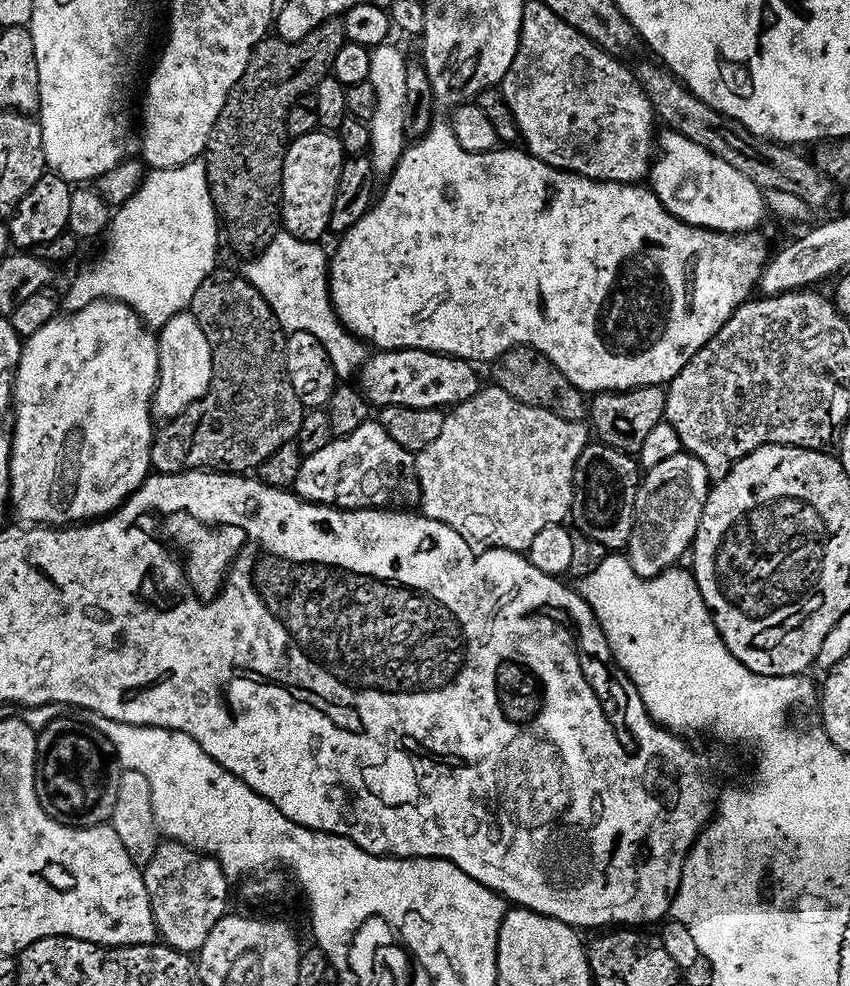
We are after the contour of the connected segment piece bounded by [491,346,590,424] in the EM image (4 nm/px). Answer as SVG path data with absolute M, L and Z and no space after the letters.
M523 346L512 348L495 361L491 368L492 376L496 379L493 380L495 387L526 406L550 410L550 414L558 414L558 418L566 418L575 424L581 423L589 415L590 404L585 393L579 392L574 382L570 382L570 378L566 378L562 370L558 370L558 366L554 366L554 362L550 362L550 358L538 350Z

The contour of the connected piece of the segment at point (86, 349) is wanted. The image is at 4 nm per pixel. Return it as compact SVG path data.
M99 300L86 310L61 315L51 320L38 334L27 337L24 352L20 355L20 369L16 372L14 385L14 435L12 437L12 494L10 508L17 516L17 521L28 526L80 526L85 522L98 520L112 515L116 509L130 499L142 487L153 471L152 441L152 391L156 383L161 383L160 341L157 333L144 323L143 316L135 312L128 304L120 304L116 300Z

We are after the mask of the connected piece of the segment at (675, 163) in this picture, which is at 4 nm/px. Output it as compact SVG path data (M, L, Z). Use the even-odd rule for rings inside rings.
M664 130L658 136L658 155L655 157L650 173L650 184L656 197L664 203L664 208L670 215L677 216L695 228L705 228L708 232L723 232L725 234L752 234L766 217L764 193L746 174L738 174L734 166L722 162L722 158L714 158L702 146L694 146L690 138L682 138L682 134Z

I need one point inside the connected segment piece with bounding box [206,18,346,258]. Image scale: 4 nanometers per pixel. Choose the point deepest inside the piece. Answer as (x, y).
(246, 156)

